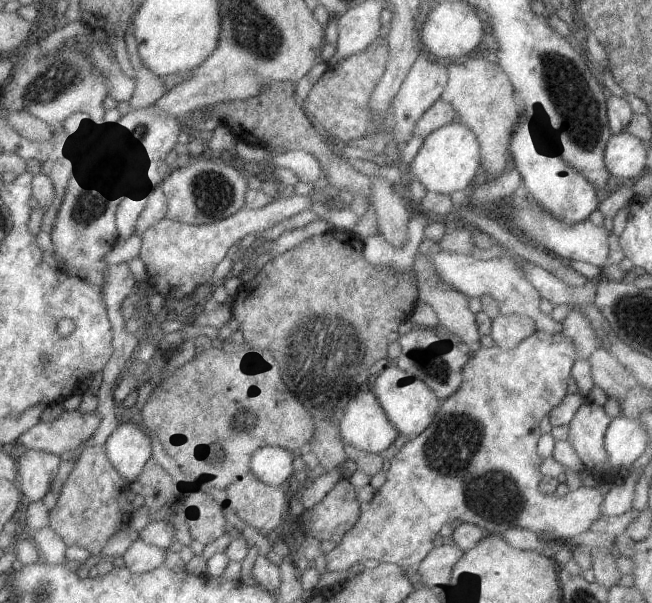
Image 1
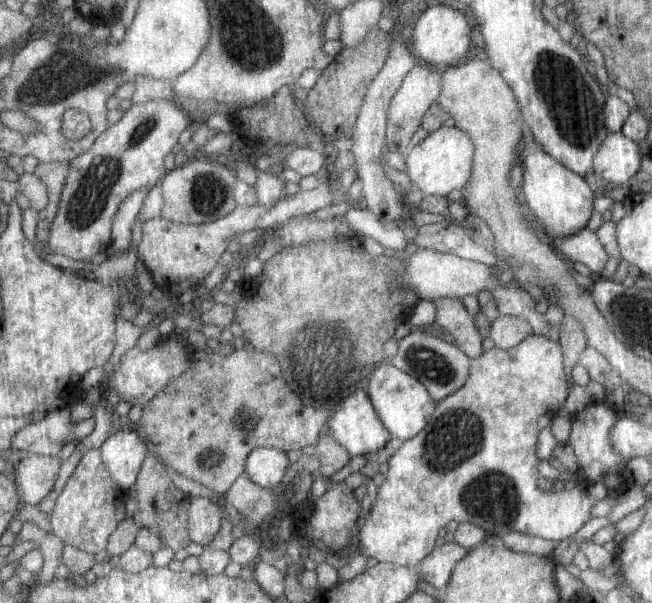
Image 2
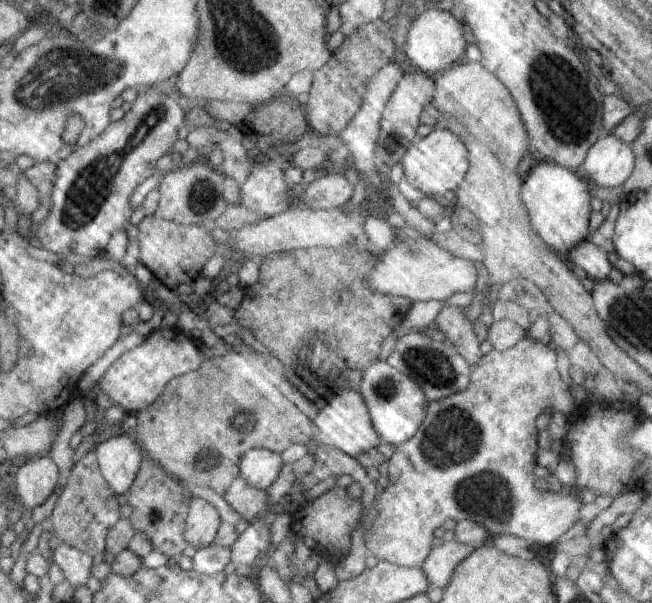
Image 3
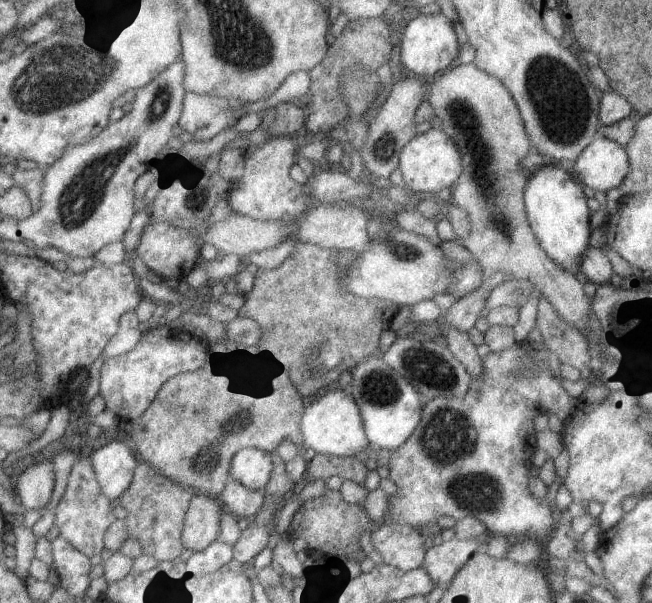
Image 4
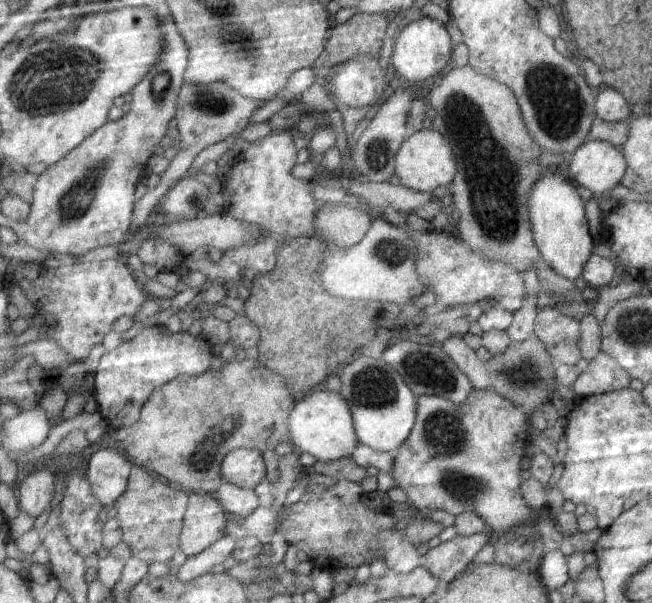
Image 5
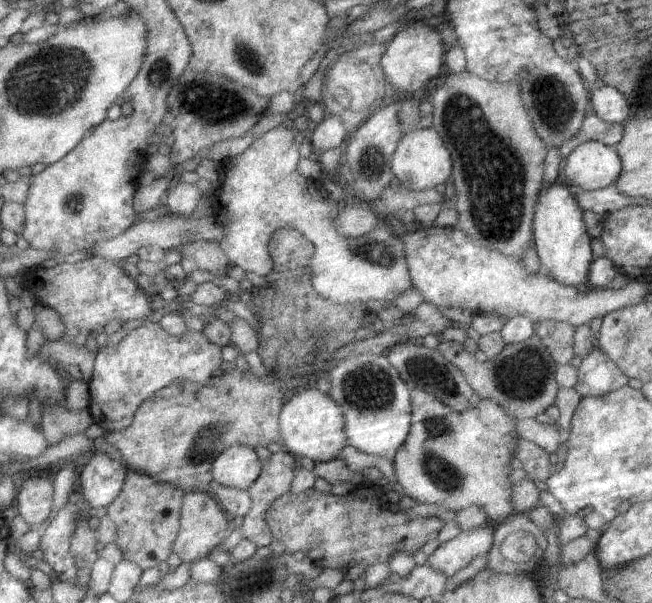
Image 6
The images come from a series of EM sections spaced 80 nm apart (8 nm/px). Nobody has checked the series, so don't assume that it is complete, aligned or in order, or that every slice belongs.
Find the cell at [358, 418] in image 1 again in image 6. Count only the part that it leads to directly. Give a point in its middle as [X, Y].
[312, 424]

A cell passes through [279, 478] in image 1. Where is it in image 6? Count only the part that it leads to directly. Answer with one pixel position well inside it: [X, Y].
[237, 467]

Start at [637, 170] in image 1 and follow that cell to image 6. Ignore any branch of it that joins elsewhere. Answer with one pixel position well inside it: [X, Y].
[592, 167]

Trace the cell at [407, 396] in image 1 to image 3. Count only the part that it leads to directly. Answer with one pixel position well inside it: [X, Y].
[397, 407]

